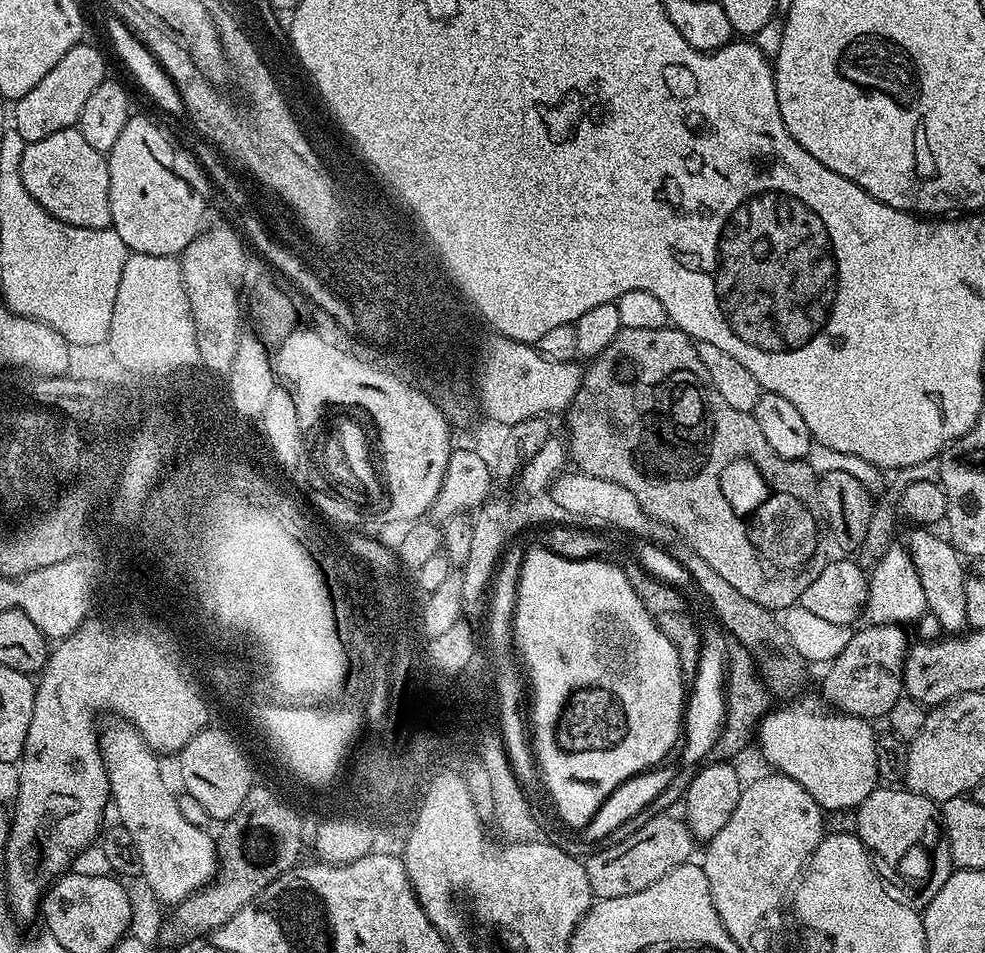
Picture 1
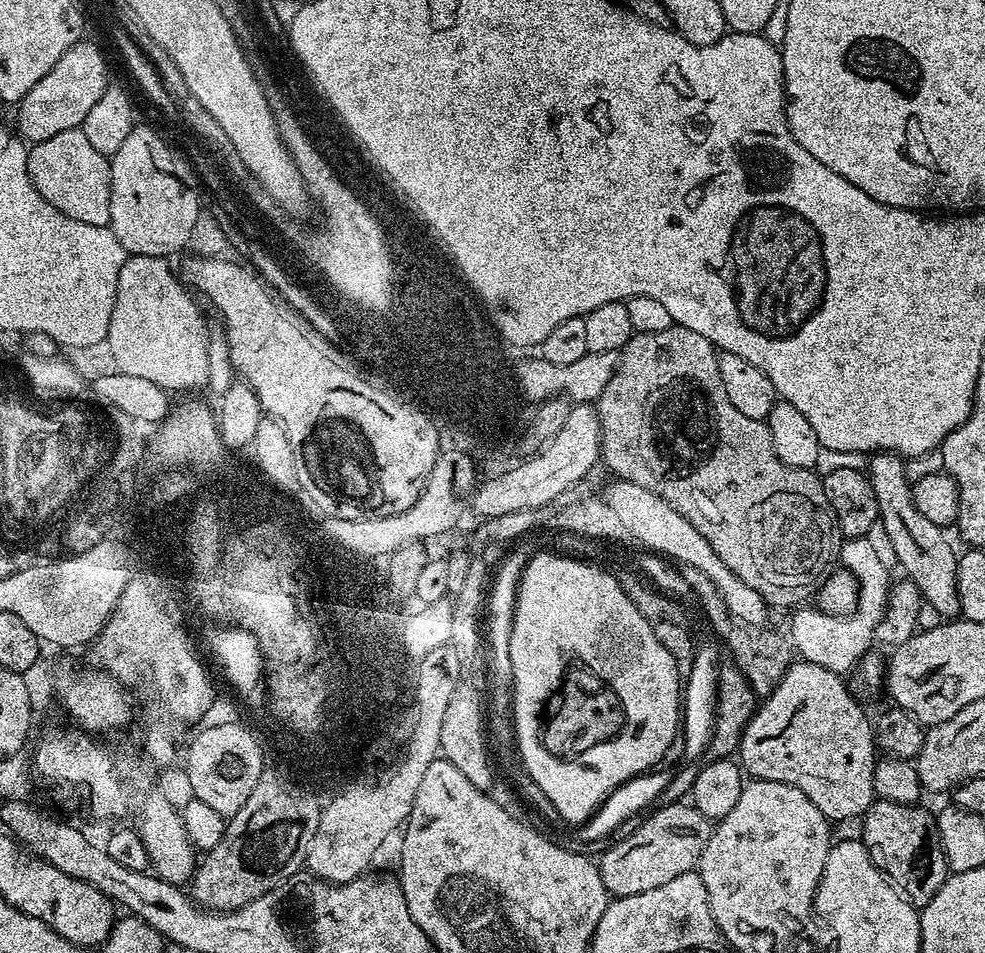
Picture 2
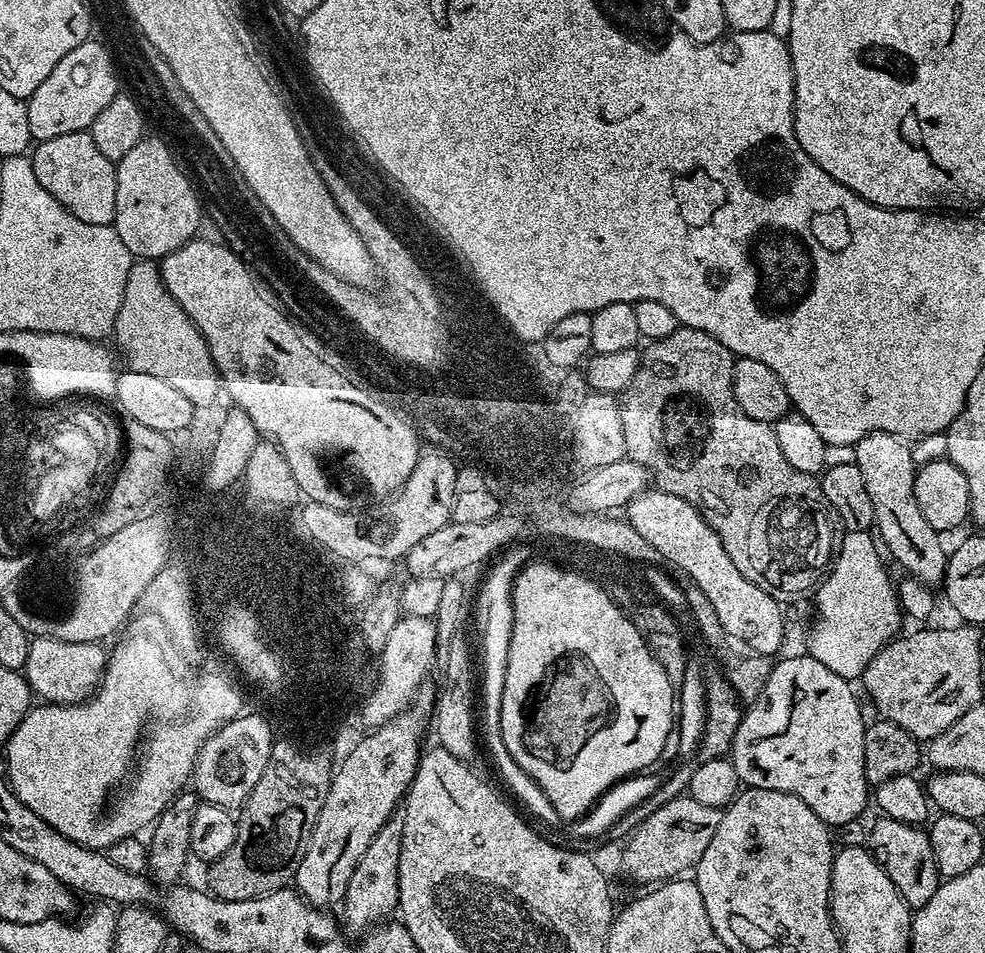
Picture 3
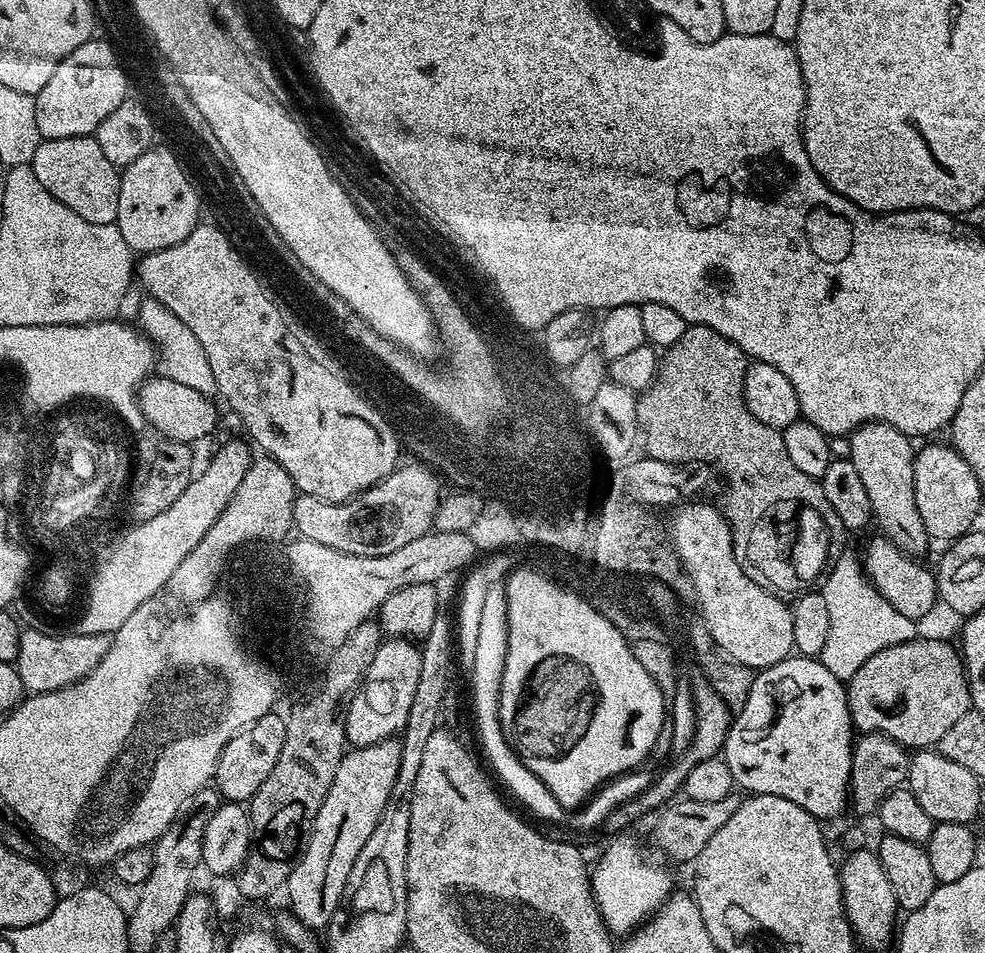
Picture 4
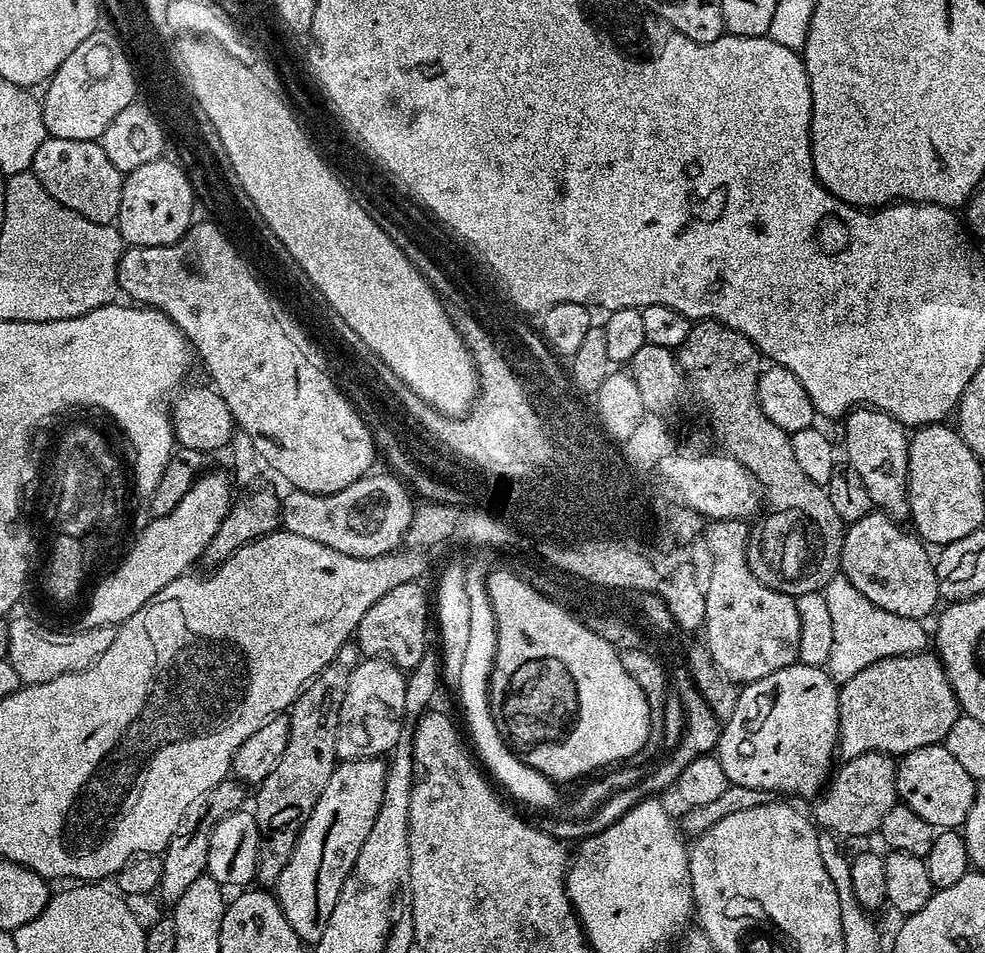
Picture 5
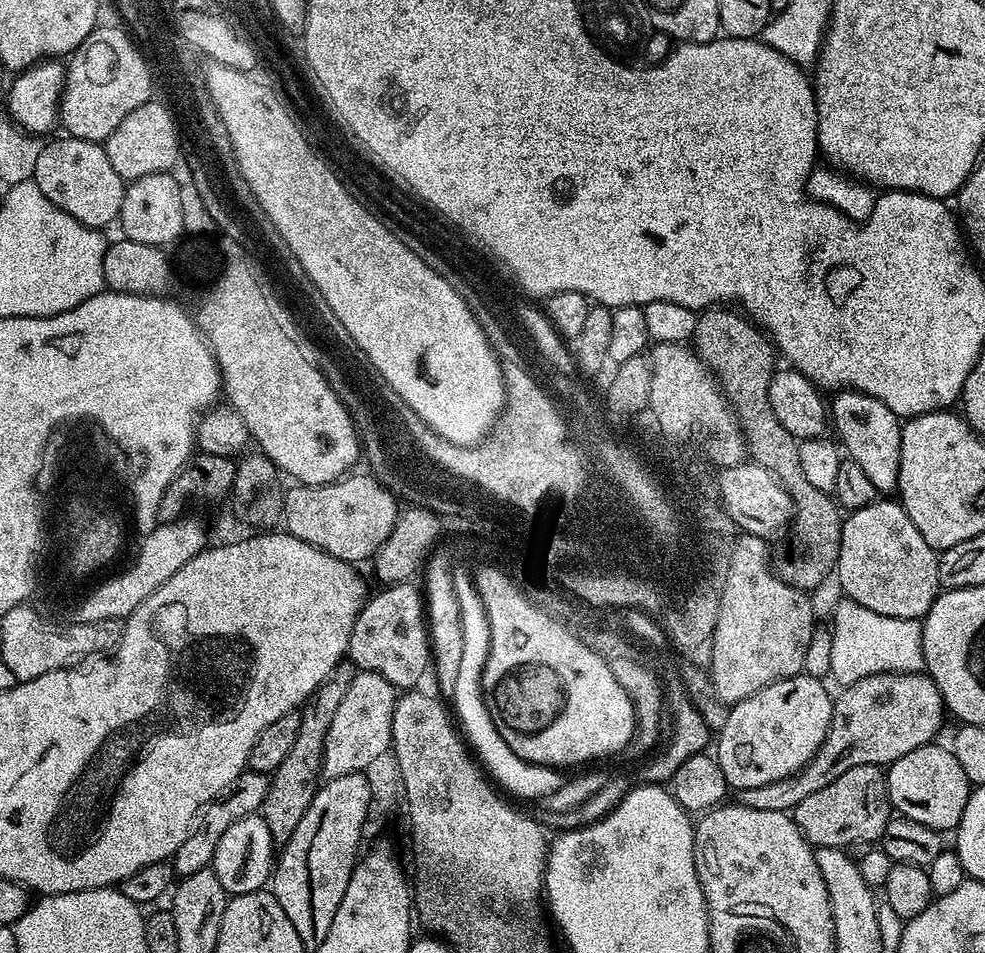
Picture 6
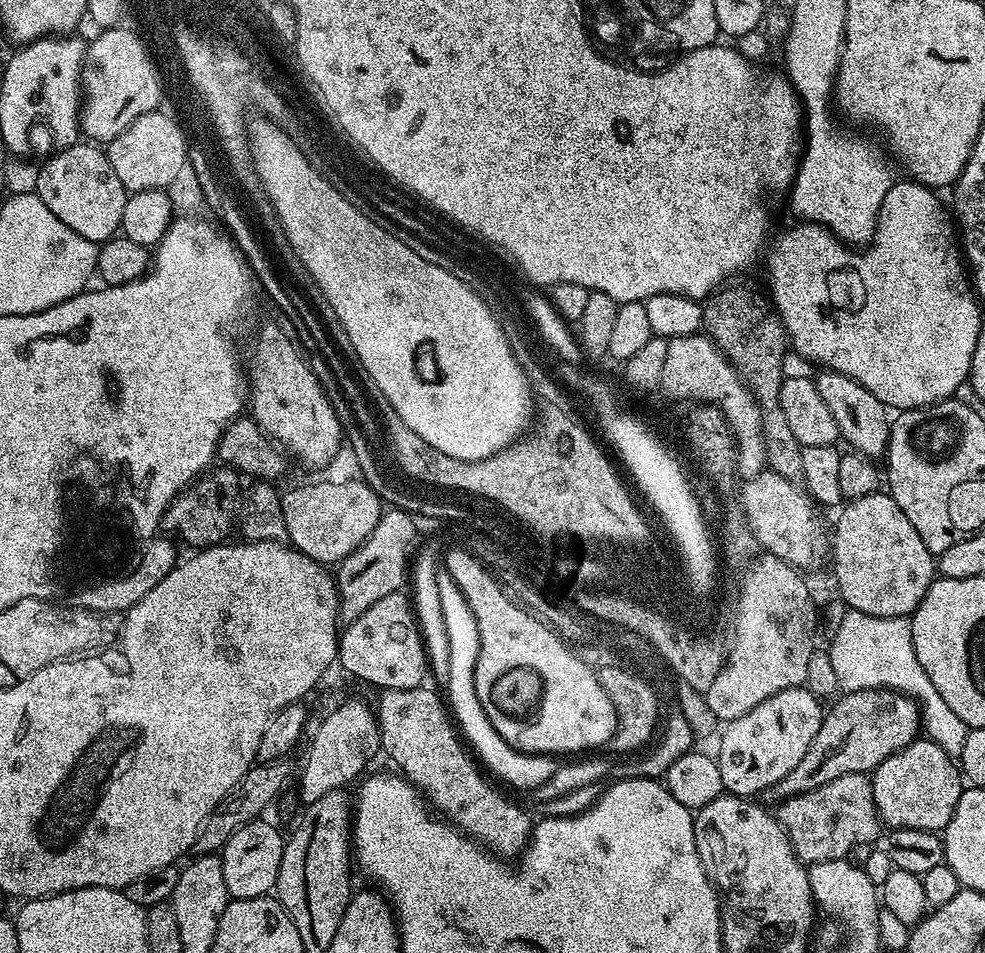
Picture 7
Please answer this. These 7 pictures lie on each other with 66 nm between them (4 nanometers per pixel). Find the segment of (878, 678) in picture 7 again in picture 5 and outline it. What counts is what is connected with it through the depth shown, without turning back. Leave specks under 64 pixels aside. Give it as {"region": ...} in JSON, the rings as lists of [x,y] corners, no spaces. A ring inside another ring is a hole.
{"region":[[[842,574],[832,577],[828,587],[824,589],[823,595],[828,600],[830,617],[833,622],[833,642],[830,645],[826,671],[837,685],[844,684],[850,678],[854,678],[854,674],[858,674],[858,670],[866,670],[866,666],[870,666],[882,658],[909,656],[915,652],[925,651],[929,647],[930,632],[929,629],[928,632],[924,629],[925,625],[921,621],[914,618],[898,618],[898,614],[890,614],[886,610],[874,606],[874,602],[870,602],[870,598],[858,594],[858,590],[854,586],[850,586],[850,582]]]}

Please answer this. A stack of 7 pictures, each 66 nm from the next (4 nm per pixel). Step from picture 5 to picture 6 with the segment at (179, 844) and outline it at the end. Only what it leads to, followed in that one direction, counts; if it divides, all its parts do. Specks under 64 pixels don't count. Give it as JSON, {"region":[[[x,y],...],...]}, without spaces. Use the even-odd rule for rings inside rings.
{"region":[[[246,770],[234,781],[227,792],[223,792],[221,796],[211,800],[202,809],[192,831],[188,833],[186,842],[182,842],[182,846],[178,846],[174,857],[175,875],[183,878],[209,867],[214,858],[214,850],[218,846],[218,838],[222,838],[222,834],[226,834],[226,830],[230,830],[230,826],[234,826],[234,822],[238,822],[238,818],[259,813],[264,807],[264,799],[269,787],[270,780],[265,773]]]}

